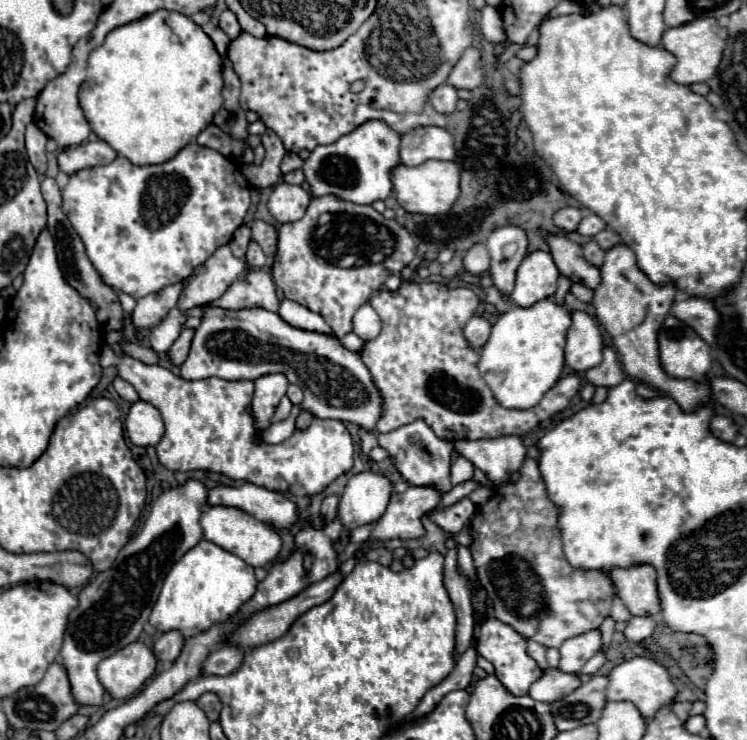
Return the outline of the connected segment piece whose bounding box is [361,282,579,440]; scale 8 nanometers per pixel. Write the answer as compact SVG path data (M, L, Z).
M403 282L395 292L379 290L371 296L371 306L381 318L381 332L375 340L367 340L361 350L361 360L369 368L379 394L383 396L383 416L377 420L377 432L393 432L413 420L425 420L427 426L443 440L481 440L481 438L499 438L499 436L523 436L539 422L551 418L553 414L567 408L569 400L579 392L579 380L575 374L561 378L537 406L531 410L507 410L503 408L491 388L483 382L477 362L479 350L471 348L463 336L467 320L475 314L479 298L469 288L449 290L445 284L435 282Z

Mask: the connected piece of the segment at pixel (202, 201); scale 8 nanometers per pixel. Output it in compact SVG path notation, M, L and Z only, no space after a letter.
M197 142L187 144L175 154L175 158L155 166L135 166L125 156L117 156L111 164L79 170L69 176L61 194L63 212L81 236L87 256L91 264L99 268L103 282L135 300L159 292L169 284L187 280L187 276L191 276L191 272L219 246L229 244L233 232L243 224L251 204L249 182L237 164Z

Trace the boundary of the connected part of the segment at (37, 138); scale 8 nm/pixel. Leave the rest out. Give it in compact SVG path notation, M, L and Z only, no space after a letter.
M27 124L27 132L25 132L25 146L27 146L27 154L29 154L29 162L33 164L33 168L37 170L39 176L45 174L47 170L47 156L45 156L45 144L47 144L47 136L35 126L35 124Z

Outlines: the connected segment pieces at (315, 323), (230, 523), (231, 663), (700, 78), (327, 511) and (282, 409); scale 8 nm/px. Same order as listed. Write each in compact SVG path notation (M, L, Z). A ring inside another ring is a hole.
M283 300L281 302L281 308L279 308L279 316L295 326L295 328L303 328L307 332L323 332L325 336L335 336L331 326L315 312L311 312L309 308L297 304L297 302L291 302L291 300Z
M207 506L201 514L201 528L203 528L203 538L211 540L213 544L221 546L223 550L239 556L251 566L269 566L275 556L281 550L281 538L279 534L265 522L255 520L251 514L231 508L231 506Z
M221 646L219 650L211 652L211 656L207 656L207 660L203 662L203 676L213 676L213 674L227 676L239 668L241 660L243 652L231 646Z
M697 18L683 26L669 28L663 34L661 46L677 58L677 64L671 70L671 80L675 80L677 84L683 84L683 86L689 86L695 82L707 82L719 66L719 60L721 60L721 54L725 48L725 40L727 40L727 30L723 26L719 26L719 22L715 18Z
M327 496L327 498L323 500L323 504L321 504L321 516L325 518L325 520L323 520L325 524L335 518L335 514L337 514L337 504L339 504L339 498L337 498L337 496Z
M283 396L281 402L279 402L279 406L277 406L277 410L275 410L275 414L273 414L273 422L281 422L281 420L285 420L285 418L289 416L291 408L293 408L291 400L289 400L287 396Z

